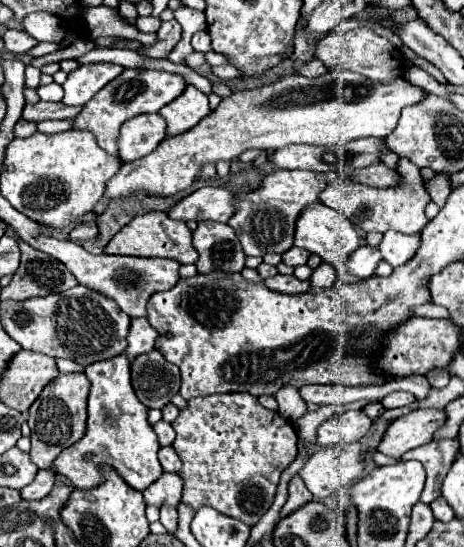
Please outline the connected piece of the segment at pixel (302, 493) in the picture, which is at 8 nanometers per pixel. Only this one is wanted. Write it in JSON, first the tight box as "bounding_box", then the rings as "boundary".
{"bounding_box":[280,474,312,518],"boundary":[[[298,474],[290,480],[290,484],[288,484],[288,494],[290,494],[290,496],[288,496],[288,502],[284,504],[282,514],[280,514],[282,518],[288,516],[290,512],[294,512],[298,506],[302,506],[302,504],[306,504],[306,502],[312,500],[312,496],[310,496],[306,484],[302,484],[302,480],[300,480]]]}

